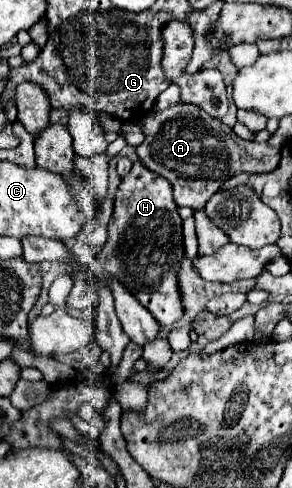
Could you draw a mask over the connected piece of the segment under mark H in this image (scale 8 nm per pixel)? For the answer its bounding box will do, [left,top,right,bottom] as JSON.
[67,160,185,328]

